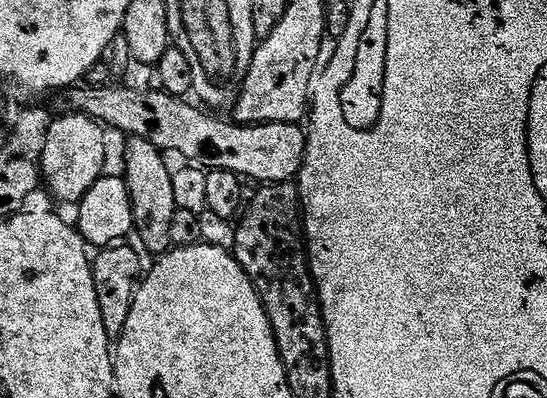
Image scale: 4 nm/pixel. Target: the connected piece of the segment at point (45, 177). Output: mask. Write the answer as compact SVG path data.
M60 114L53 119L49 133L46 137L45 149L38 157L40 175L43 187L52 191L52 196L56 200L61 200L64 204L76 206L87 191L105 175L104 164L109 163L106 141L106 132L97 121L91 116L77 116L75 114Z

